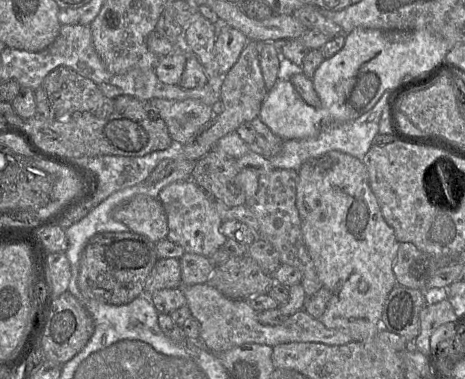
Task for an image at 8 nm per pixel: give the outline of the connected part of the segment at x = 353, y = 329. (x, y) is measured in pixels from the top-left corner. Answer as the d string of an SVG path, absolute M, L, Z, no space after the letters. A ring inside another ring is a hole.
M333 150L319 157L307 160L305 163L302 164L302 166L297 172L298 180L296 189L296 206L301 220L301 230L304 242L307 247L307 251L314 263L317 275L323 284L323 287L327 288L331 293L331 299L327 305L327 308L322 317L318 320L329 329L339 329L345 333L348 333L353 339L352 342L363 342L366 340L372 340L376 335L377 331L381 329L381 316L384 303L389 293L397 284L396 277L393 272L393 264L397 255L398 241L396 239L393 228L390 227L383 218L377 198L370 188L369 176L366 166L364 165L362 160L354 156ZM360 281L367 282L368 290L366 293L359 291L358 283Z

